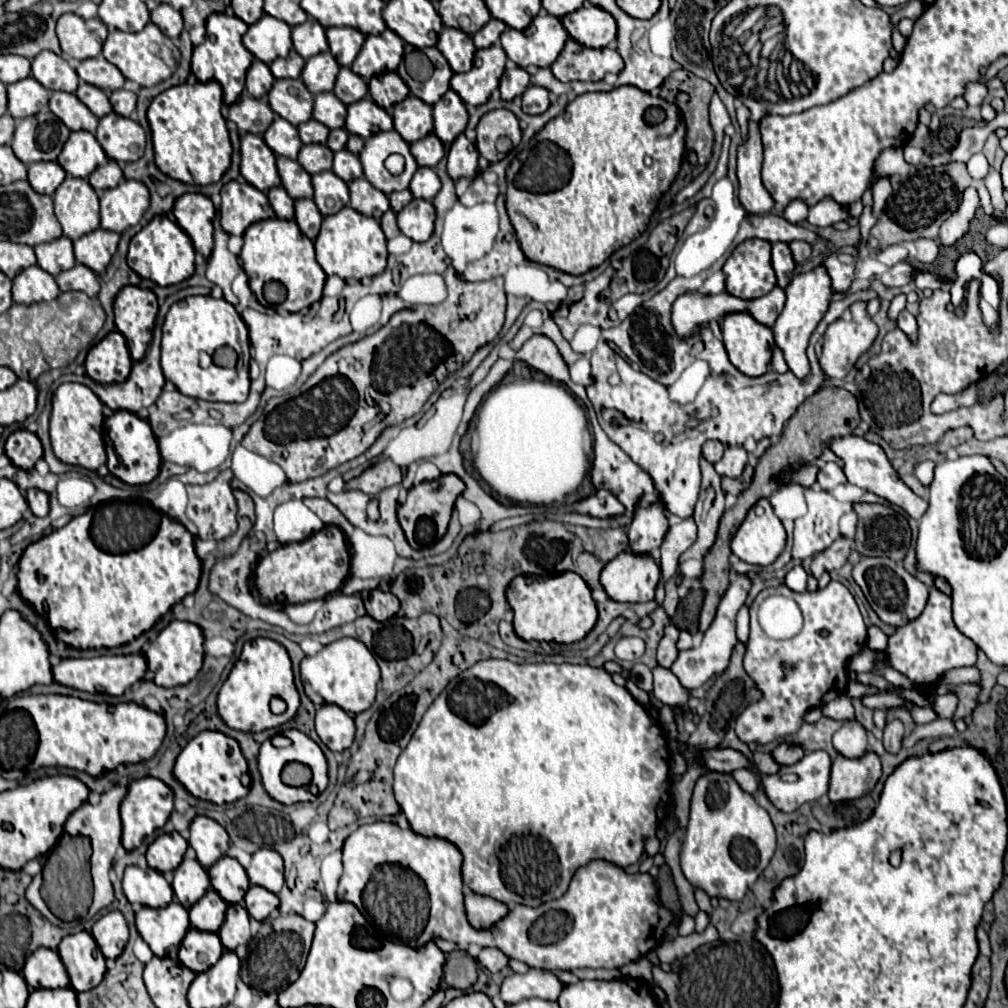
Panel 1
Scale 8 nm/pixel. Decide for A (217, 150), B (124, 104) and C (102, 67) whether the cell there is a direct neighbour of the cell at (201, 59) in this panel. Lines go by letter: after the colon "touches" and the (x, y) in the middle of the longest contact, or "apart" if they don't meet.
A: touches (220, 87)
B: apart
C: apart

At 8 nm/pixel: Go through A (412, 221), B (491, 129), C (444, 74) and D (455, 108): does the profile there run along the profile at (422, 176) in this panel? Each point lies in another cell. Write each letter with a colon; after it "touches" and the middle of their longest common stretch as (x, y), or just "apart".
A: touches (422, 198)
B: apart
C: apart
D: apart

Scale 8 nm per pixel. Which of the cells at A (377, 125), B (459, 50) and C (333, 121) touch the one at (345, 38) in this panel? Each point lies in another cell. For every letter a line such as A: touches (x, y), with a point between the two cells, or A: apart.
A: apart
B: apart
C: apart

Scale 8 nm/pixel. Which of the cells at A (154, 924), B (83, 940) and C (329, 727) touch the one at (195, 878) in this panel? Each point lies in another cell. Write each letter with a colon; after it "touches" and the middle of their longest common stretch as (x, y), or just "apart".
A: touches (181, 903)
B: apart
C: apart

